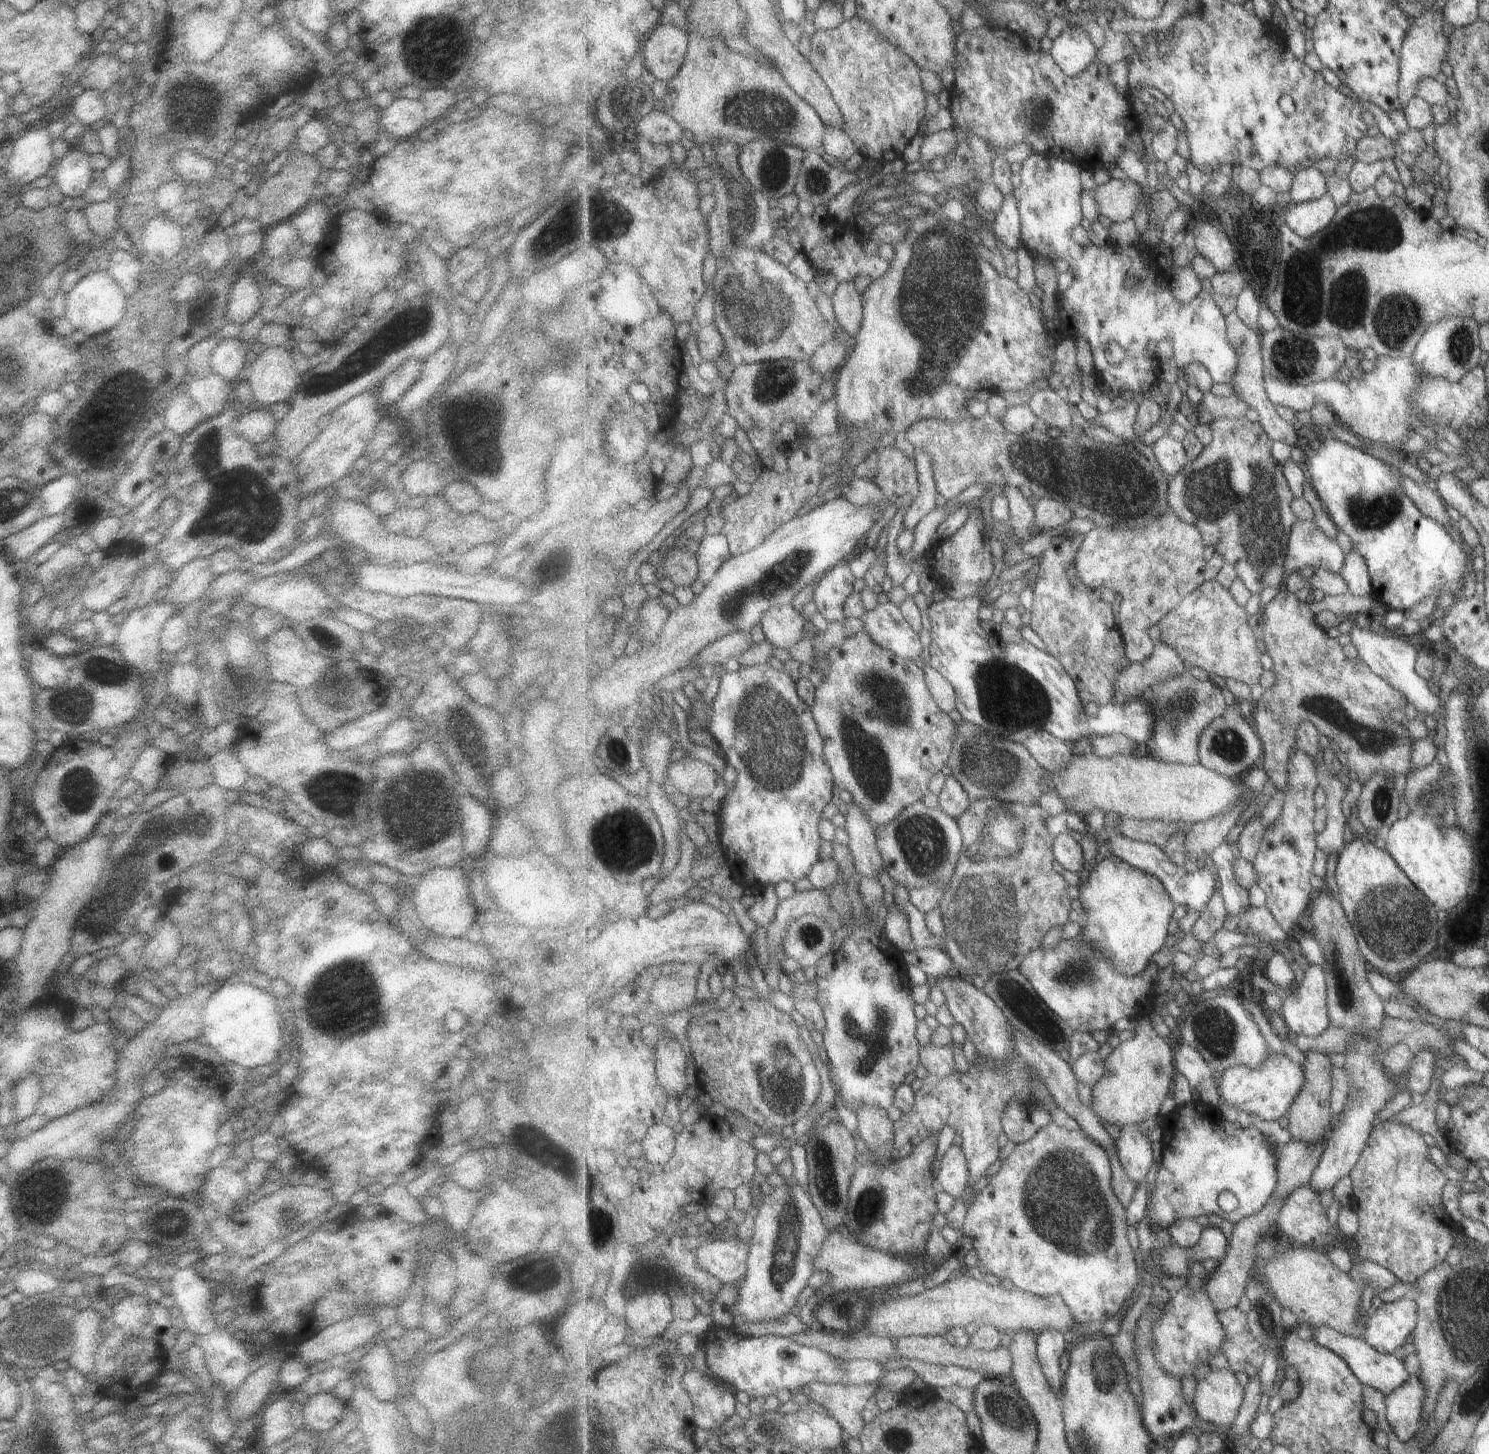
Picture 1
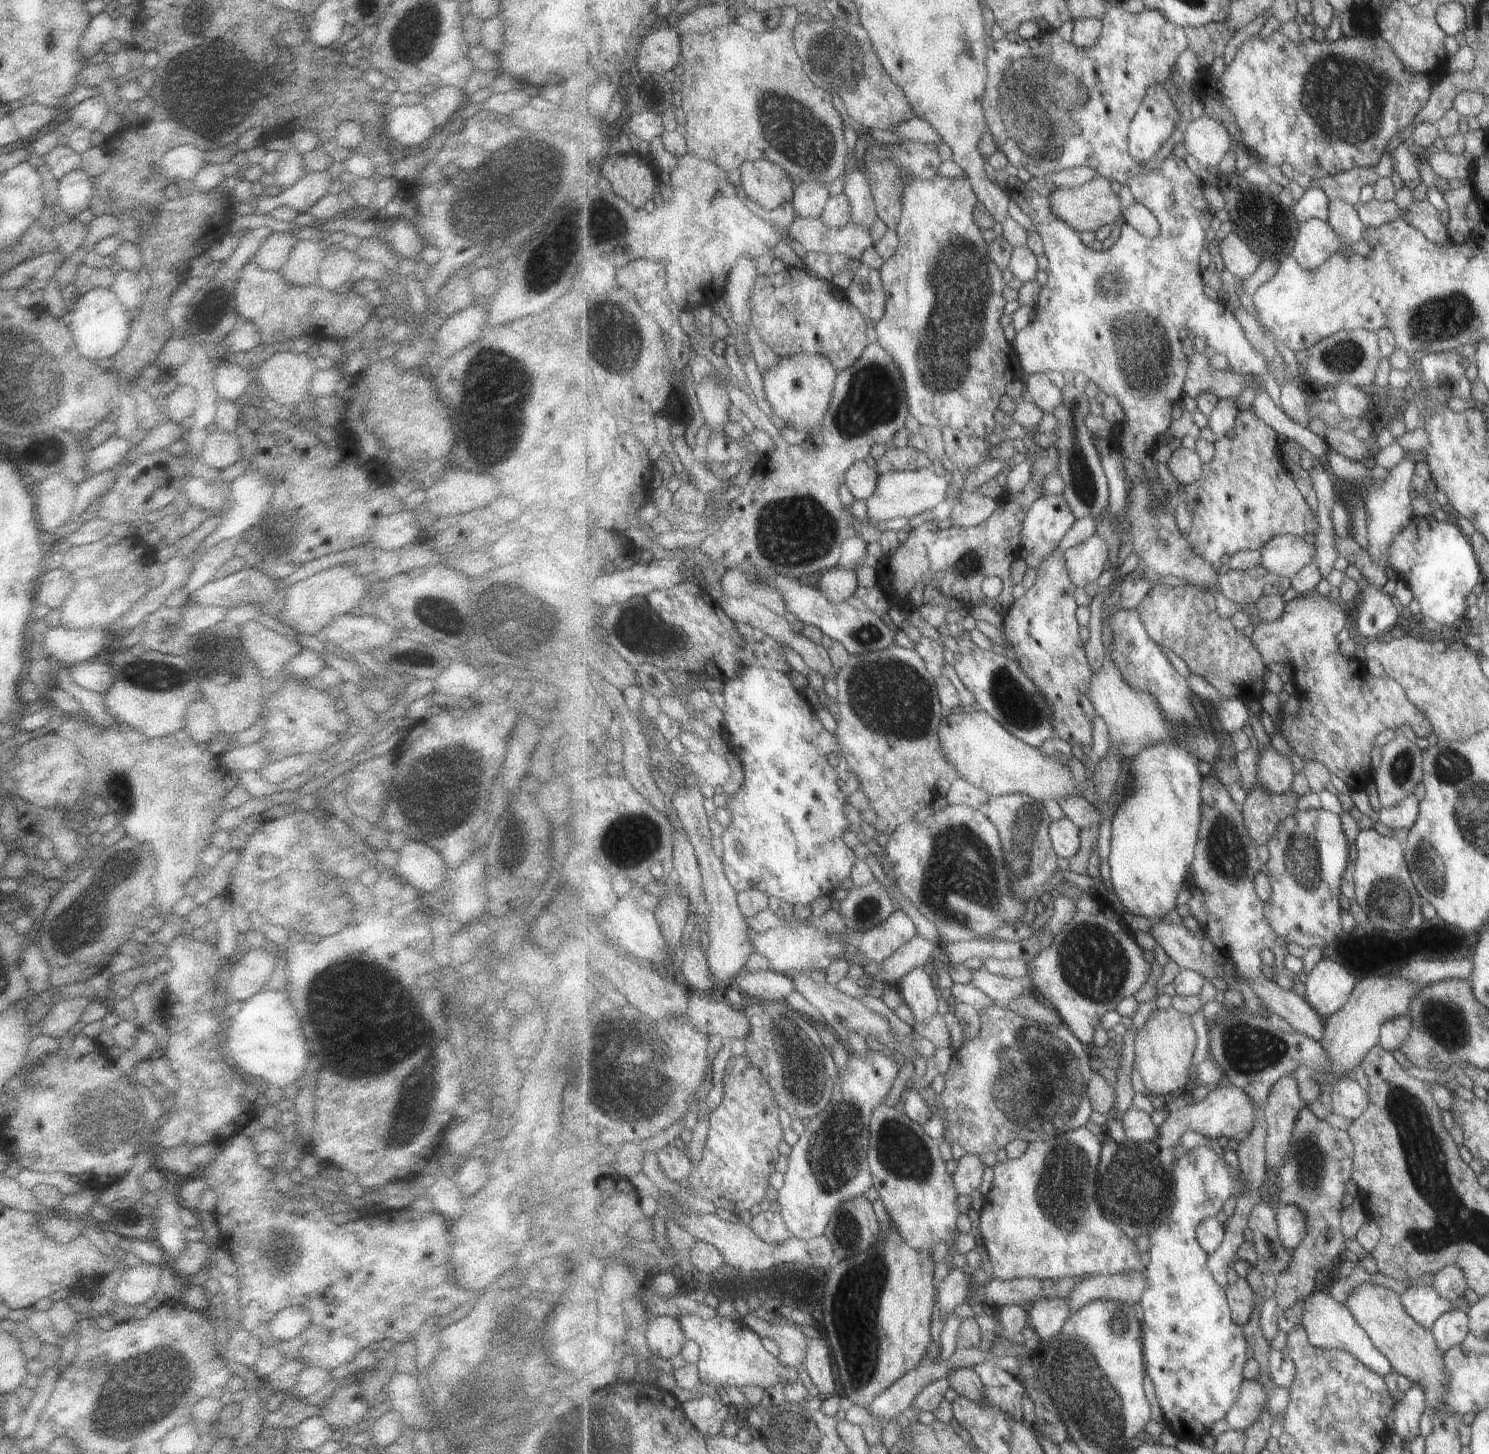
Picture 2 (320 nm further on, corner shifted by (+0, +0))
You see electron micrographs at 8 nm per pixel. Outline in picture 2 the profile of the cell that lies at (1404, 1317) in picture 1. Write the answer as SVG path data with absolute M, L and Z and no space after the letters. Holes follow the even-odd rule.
M1413 1285L1401 1295L1405 1310L1419 1324L1430 1329L1455 1303L1445 1298L1433 1285Z

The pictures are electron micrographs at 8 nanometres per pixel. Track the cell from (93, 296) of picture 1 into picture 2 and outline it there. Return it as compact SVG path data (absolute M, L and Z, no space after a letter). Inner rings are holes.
M105 286L91 288L89 292L77 297L66 318L70 330L73 332L73 342L77 346L77 352L89 360L113 358L123 348L129 335L131 314L129 312L125 314L125 312L125 308L119 303L117 296Z

